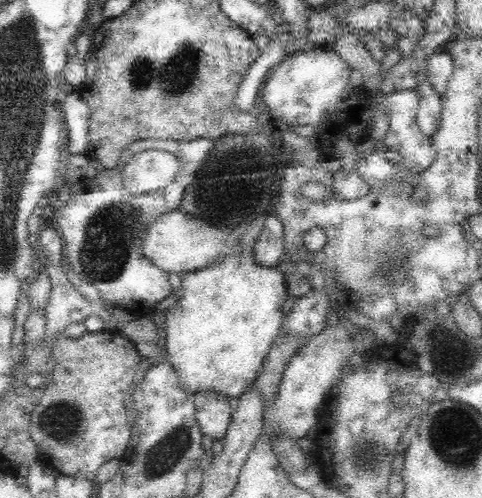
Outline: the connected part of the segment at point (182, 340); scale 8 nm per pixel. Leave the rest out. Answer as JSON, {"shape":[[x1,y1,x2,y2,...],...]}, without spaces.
{"shape":[[240,247,236,248,234,252,230,252,230,256,216,261,209,267,201,268,196,272,182,274,183,293,174,305,168,308,168,312,166,312,166,322,164,322,164,324,166,324,166,336,172,336,172,338,166,338,168,357,165,361,166,364,174,368,174,371,178,374,179,384,183,391,188,392,194,397,194,405,196,406,195,419,203,435,211,436,216,441,222,439,230,424,234,407,233,402,244,394,246,390,253,387,258,372,262,368,263,360,267,356,274,338,278,336,278,332,280,332,280,328,283,325,283,317,285,314,282,311,282,306,284,306,284,301,290,297,286,286,286,279,284,279,282,272,278,271,276,267,266,267,258,263,258,261,254,259,254,253,242,253]]}

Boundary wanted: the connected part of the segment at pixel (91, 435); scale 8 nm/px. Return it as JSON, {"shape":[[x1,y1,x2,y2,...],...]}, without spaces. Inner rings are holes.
{"shape":[[105,329,101,332,85,332,80,338,70,338,62,332,53,343,52,358,58,362,53,370,53,379,47,390,32,410,28,433,36,443,39,462,54,469,59,475,81,475,96,482,98,470,112,459,120,459,128,453,132,432,132,419,129,410,124,410,126,388,133,383,138,364,144,358,139,354,134,342,118,334,116,330]]}

